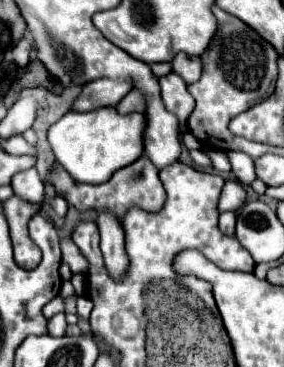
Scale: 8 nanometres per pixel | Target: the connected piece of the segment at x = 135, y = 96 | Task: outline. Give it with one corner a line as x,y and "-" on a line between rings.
133,89
129,95
125,95
125,99
121,99
121,103
117,103
119,113
133,113
133,111
145,111
147,103
145,103
145,95
137,89

